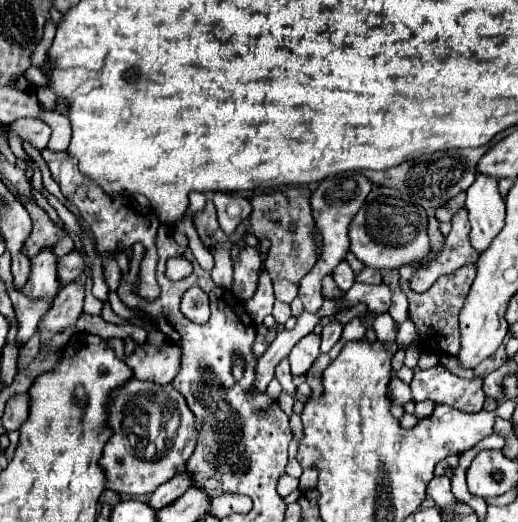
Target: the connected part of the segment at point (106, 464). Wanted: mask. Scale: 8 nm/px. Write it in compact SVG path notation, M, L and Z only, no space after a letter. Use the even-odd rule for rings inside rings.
M132 377L110 391L108 413L106 421L112 435L104 447L102 459L98 461L106 475L108 489L120 495L150 495L158 485L186 469L198 433L192 411L172 385L156 385Z

